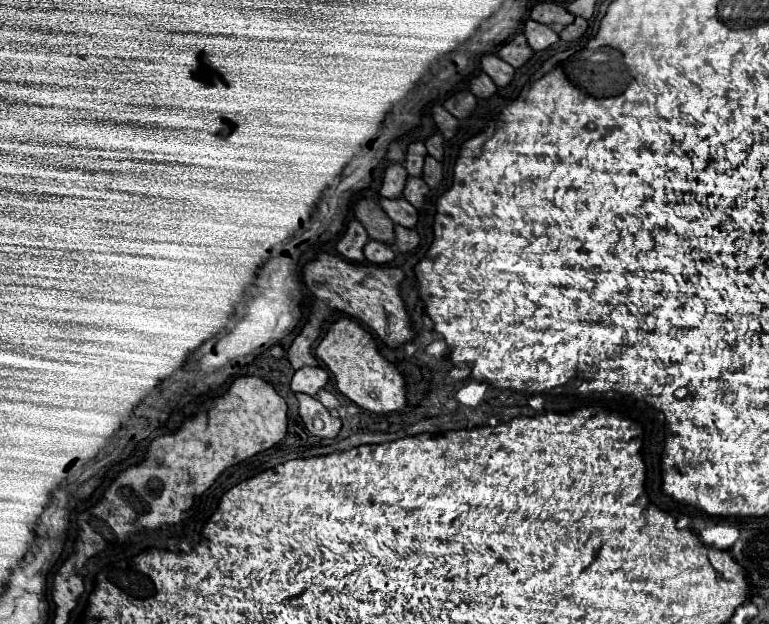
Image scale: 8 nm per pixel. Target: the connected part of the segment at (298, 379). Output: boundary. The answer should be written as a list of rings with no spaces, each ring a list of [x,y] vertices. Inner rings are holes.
[[[304,366],[304,368],[296,370],[292,376],[292,382],[290,382],[294,392],[304,392],[310,396],[314,396],[326,384],[328,384],[328,372],[320,366]]]

